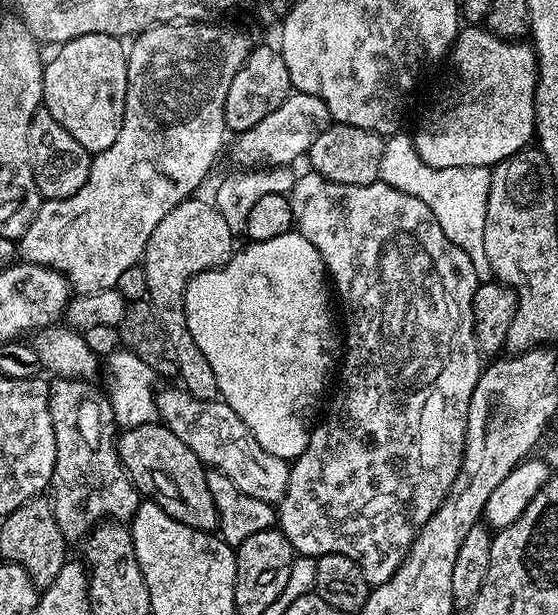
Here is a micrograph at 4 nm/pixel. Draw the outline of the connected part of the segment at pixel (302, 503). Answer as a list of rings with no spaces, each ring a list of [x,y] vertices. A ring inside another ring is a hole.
[[[301,174],[297,178],[290,192],[292,222],[295,230],[318,249],[324,262],[325,272],[334,284],[335,294],[336,291],[340,294],[340,303],[344,306],[344,327],[348,330],[348,348],[344,351],[344,368],[340,371],[340,388],[337,389],[336,396],[332,399],[332,408],[329,409],[328,416],[321,423],[319,420],[311,428],[306,449],[297,459],[291,460],[288,488],[278,504],[278,527],[290,541],[292,550],[297,556],[319,557],[330,553],[345,555],[358,565],[358,569],[362,569],[362,577],[366,577],[368,584],[375,585],[390,581],[390,577],[394,577],[394,573],[403,565],[404,558],[408,555],[408,548],[416,540],[416,534],[420,532],[422,525],[426,525],[426,521],[430,521],[432,514],[440,508],[442,501],[448,496],[449,489],[454,485],[454,477],[458,477],[458,469],[462,465],[464,456],[464,438],[468,424],[470,397],[474,393],[474,385],[480,376],[482,361],[456,361],[456,367],[448,365],[448,369],[440,375],[436,389],[422,397],[412,399],[412,397],[406,397],[406,393],[398,389],[398,387],[402,387],[404,337],[412,337],[412,329],[420,329],[420,321],[424,321],[424,317],[428,317],[428,311],[438,309],[438,307],[430,307],[430,305],[448,305],[448,301],[452,299],[446,291],[444,279],[442,279],[438,265],[436,265],[434,257],[430,255],[430,251],[456,251],[460,246],[455,241],[448,239],[446,233],[442,233],[442,225],[438,225],[438,221],[432,216],[430,209],[426,205],[422,205],[422,201],[418,201],[418,197],[402,193],[379,181],[370,185],[336,184],[318,174],[307,174]],[[410,423],[416,427],[412,441],[410,441]]]

